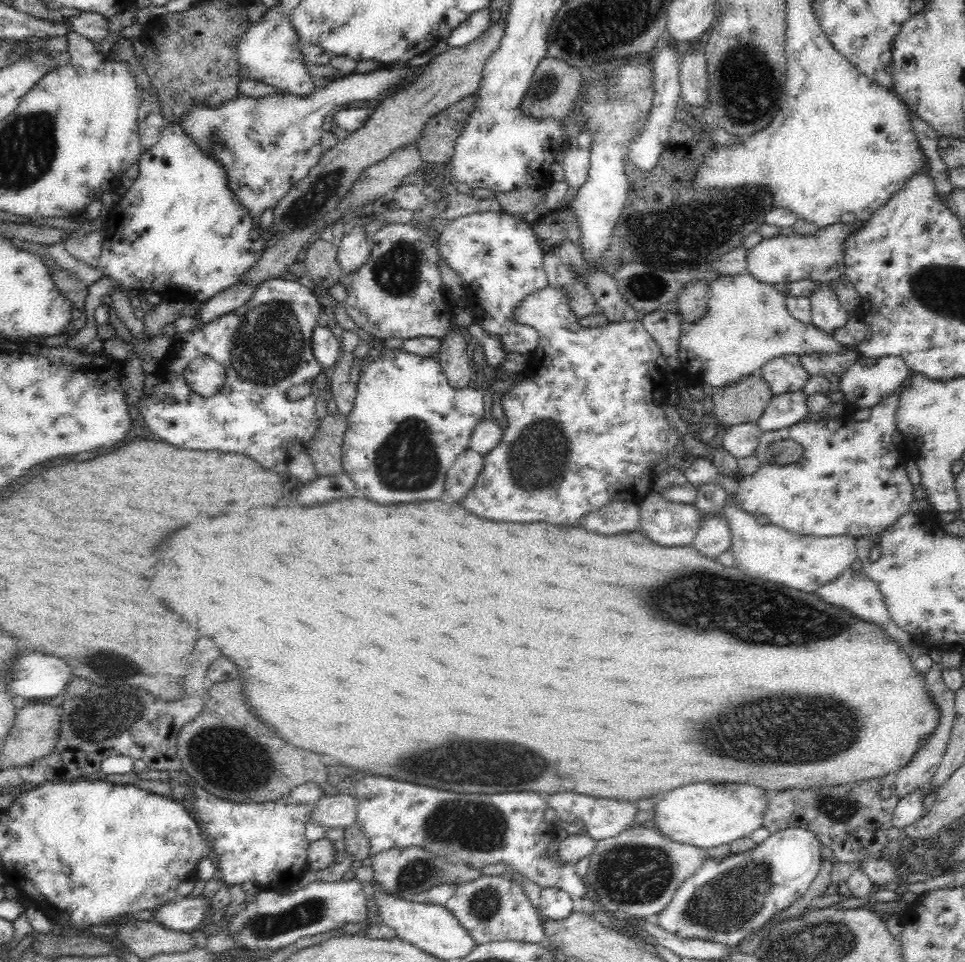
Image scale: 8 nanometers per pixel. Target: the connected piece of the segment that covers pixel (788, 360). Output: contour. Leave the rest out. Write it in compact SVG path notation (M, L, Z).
M782 355L769 360L760 368L760 374L768 383L773 397L803 390L810 375L798 355Z

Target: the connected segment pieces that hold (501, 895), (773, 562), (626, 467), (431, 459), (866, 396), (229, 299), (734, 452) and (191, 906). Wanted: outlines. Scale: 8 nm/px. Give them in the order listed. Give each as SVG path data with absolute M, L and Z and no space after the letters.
M482 874L476 880L462 883L445 907L467 928L477 945L503 940L545 942L538 909L526 897L520 884L502 875Z
M698 457L686 470L687 482L695 487L701 484L718 483L726 491L723 515L728 521L732 535L734 566L748 576L766 578L770 582L784 584L794 590L812 592L838 578L857 559L857 539L853 536L802 536L779 526L761 525L750 512L746 512L735 502L739 478L720 474L710 458Z
M549 285L538 292L529 294L524 302L513 314L514 322L527 324L537 330L540 335L537 347L529 354L528 366L522 372L509 373L499 366L496 369L496 381L510 380L510 388L505 390L501 405L508 424L502 430L500 442L492 448L488 454L483 455L480 474L476 476L476 482L468 490L458 505L473 515L485 518L497 523L548 523L548 524L570 524L578 526L584 518L582 514L594 512L606 507L611 502L629 502L638 505L639 502L650 492L653 492L653 478L655 469L664 463L670 454L678 446L681 446L682 438L670 421L666 420L664 408L670 406L668 403L670 395L670 379L664 369L658 366L656 360L661 356L660 345L647 333L642 326L642 321L635 325L618 325L608 328L585 327L579 323L580 318L572 310L565 288L557 288Z
M388 348L374 353L372 361L362 369L354 408L347 416L348 426L343 438L344 472L364 497L381 505L440 499L449 468L456 457L469 448L472 431L483 419L482 392L469 386L455 390L439 362L398 349Z
M860 356L855 365L840 377L838 388L844 393L845 402L854 402L856 406L871 409L888 396L896 394L898 389L906 384L911 374L906 361L898 356L881 356L875 359Z
M234 283L230 288L216 293L212 298L200 303L198 310L192 314L197 320L196 325L192 330L203 329L207 324L210 324L213 320L224 316L229 312L240 308L243 304L246 304L252 296L252 292L256 290L254 285L246 285L246 283Z
M757 423L729 426L722 436L721 445L732 456L743 459L755 454L762 433L763 431Z
M179 898L156 909L155 920L170 930L191 932L204 927L203 920L210 905L210 898Z

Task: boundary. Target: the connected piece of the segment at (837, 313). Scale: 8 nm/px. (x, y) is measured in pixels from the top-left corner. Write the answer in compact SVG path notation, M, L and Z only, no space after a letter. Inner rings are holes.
M819 281L814 283L816 286L808 296L811 306L811 323L830 335L836 328L846 324L848 315L840 305L834 286Z

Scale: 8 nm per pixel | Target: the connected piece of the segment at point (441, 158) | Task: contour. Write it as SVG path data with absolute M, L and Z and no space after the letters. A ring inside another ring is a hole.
M476 93L465 96L426 124L421 138L415 142L425 166L434 162L446 164L452 158L456 140L466 128L470 116L476 110L476 105Z

